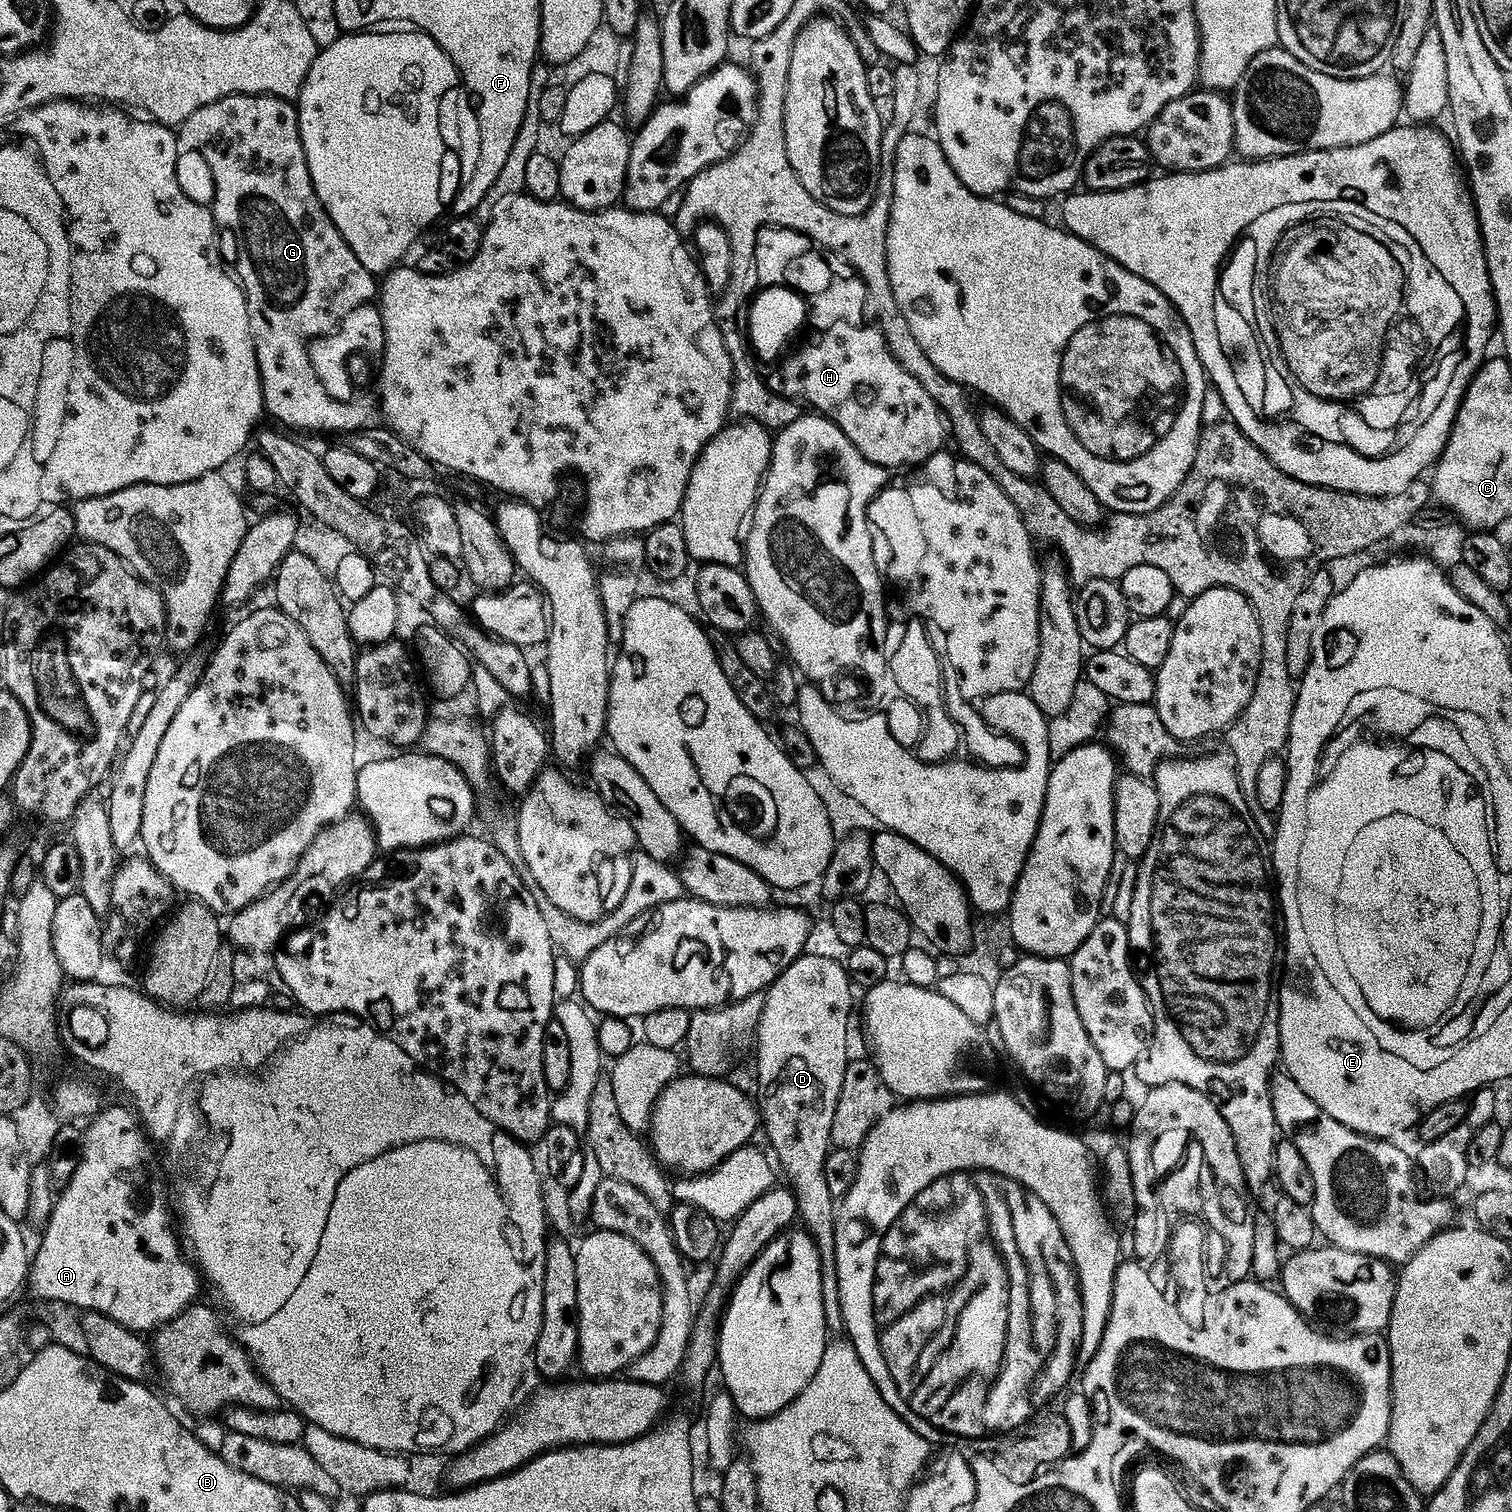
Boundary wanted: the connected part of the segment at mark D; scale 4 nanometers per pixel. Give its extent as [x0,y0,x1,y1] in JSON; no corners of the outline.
[756,955,854,1338]

